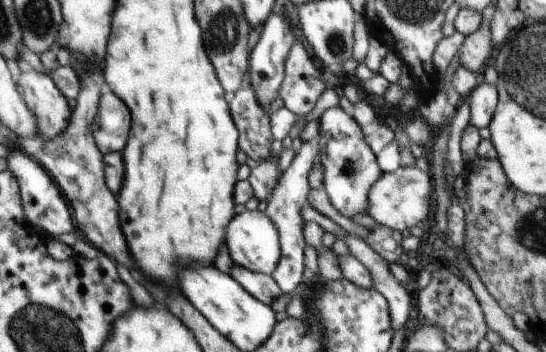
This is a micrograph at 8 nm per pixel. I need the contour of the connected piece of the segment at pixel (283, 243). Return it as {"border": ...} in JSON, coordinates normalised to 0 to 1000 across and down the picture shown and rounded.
{"border":[[[575,401],[553,406],[544,438],[535,446],[527,480],[513,494],[484,597],[484,608],[500,628],[511,656],[515,730],[511,733],[507,764],[500,767],[495,784],[500,790],[502,804],[507,804],[518,835],[531,835],[551,804],[551,776],[557,767],[557,702],[560,690],[553,670],[557,628],[548,614],[548,599],[551,599],[555,582],[562,582],[562,551],[568,540],[564,494],[579,455],[581,415]]]}

